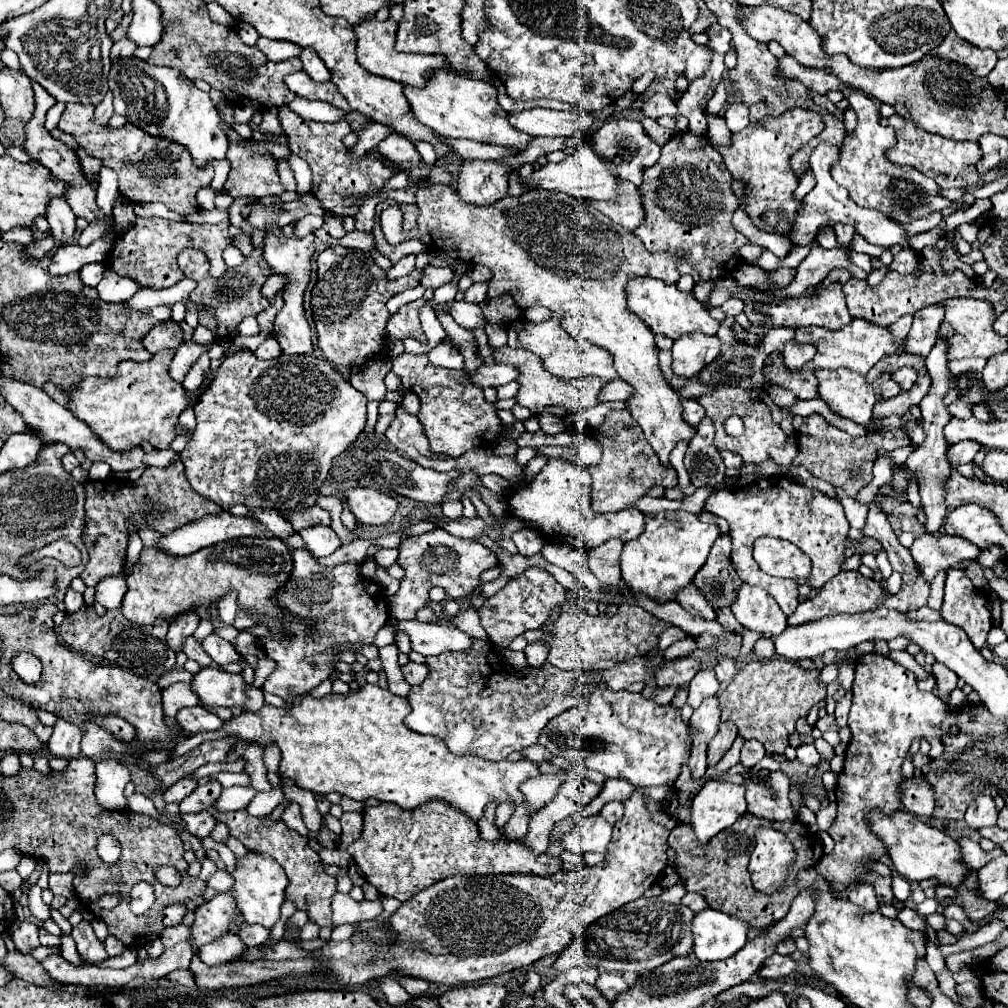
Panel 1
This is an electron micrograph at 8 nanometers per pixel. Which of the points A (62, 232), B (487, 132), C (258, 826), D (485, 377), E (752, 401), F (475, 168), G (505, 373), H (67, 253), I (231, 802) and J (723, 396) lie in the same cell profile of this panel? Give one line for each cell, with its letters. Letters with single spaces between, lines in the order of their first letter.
A
B
C
D G
E J
F
H
I

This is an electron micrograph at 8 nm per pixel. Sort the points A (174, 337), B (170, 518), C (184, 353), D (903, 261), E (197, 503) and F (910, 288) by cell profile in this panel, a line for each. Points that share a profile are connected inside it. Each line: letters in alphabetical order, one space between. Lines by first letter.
A
B E
C
D
F

